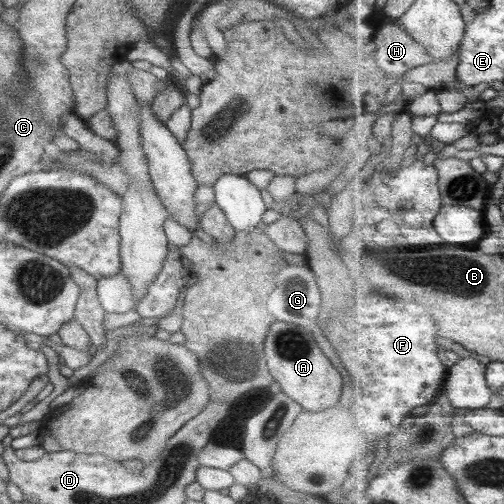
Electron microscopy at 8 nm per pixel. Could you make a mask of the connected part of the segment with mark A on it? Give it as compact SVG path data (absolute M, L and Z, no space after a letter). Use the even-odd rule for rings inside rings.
M274 321L265 336L263 354L265 354L266 369L279 384L280 392L300 404L303 410L317 412L337 405L343 388L343 375L330 363L324 352L317 348L313 338L313 334L309 334L301 326Z

